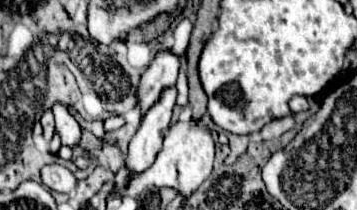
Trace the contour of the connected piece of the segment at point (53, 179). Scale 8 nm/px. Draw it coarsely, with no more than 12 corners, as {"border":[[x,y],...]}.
{"border":[[44,165],[42,183],[70,193],[76,177],[62,165]]}

